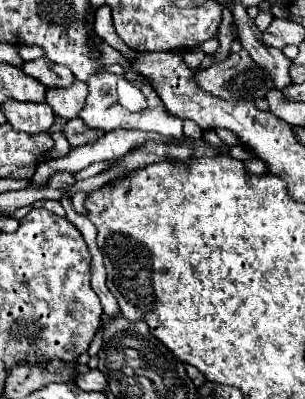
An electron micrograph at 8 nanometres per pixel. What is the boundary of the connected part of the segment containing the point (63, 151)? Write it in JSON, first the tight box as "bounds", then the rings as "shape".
{"bounds":[42,132,71,162],"shape":[[[54,132],[51,134],[51,137],[55,142],[54,147],[52,148],[52,151],[50,151],[50,153],[44,157],[42,162],[48,161],[50,158],[56,159],[64,157],[64,155],[68,154],[71,149],[69,142],[63,132]]]}

